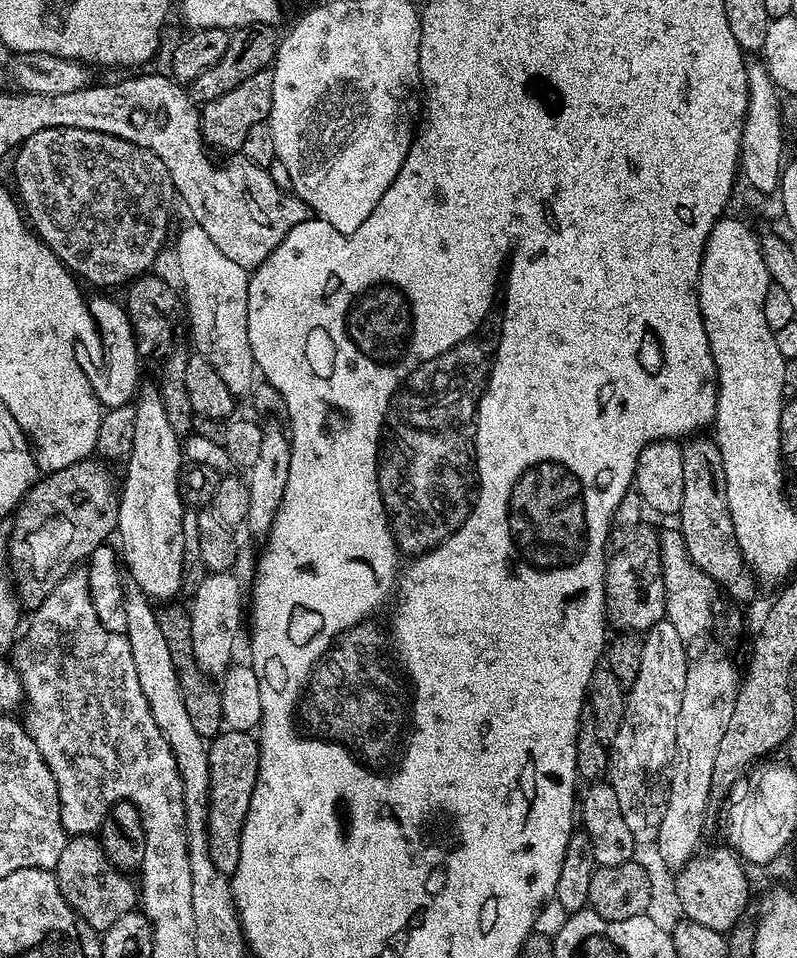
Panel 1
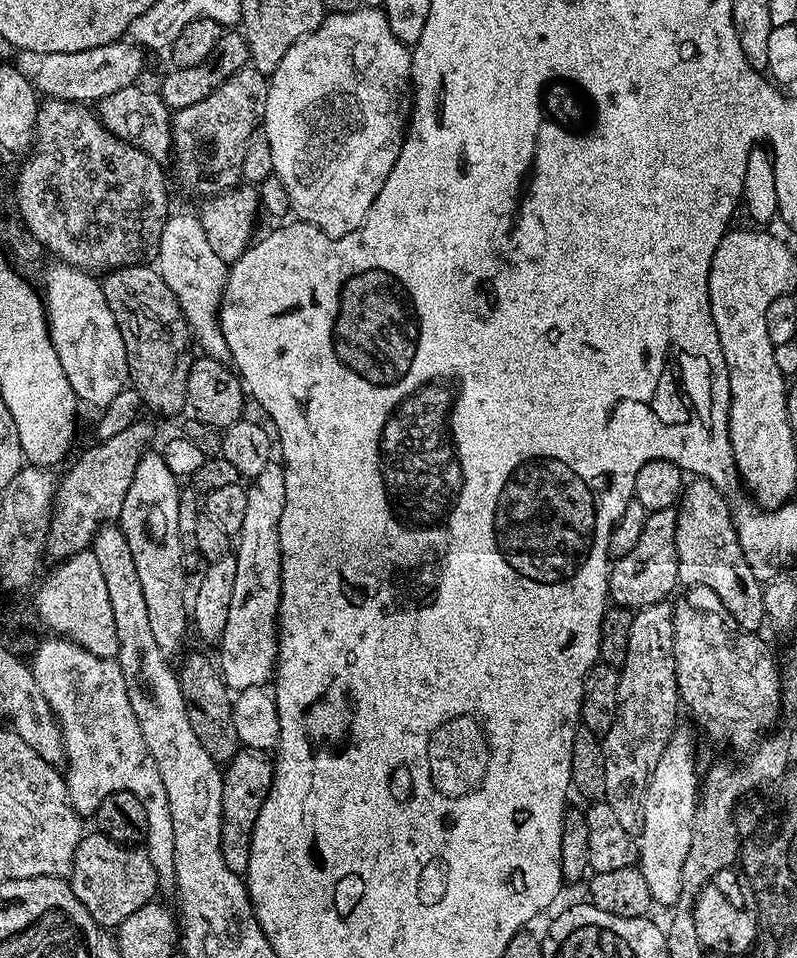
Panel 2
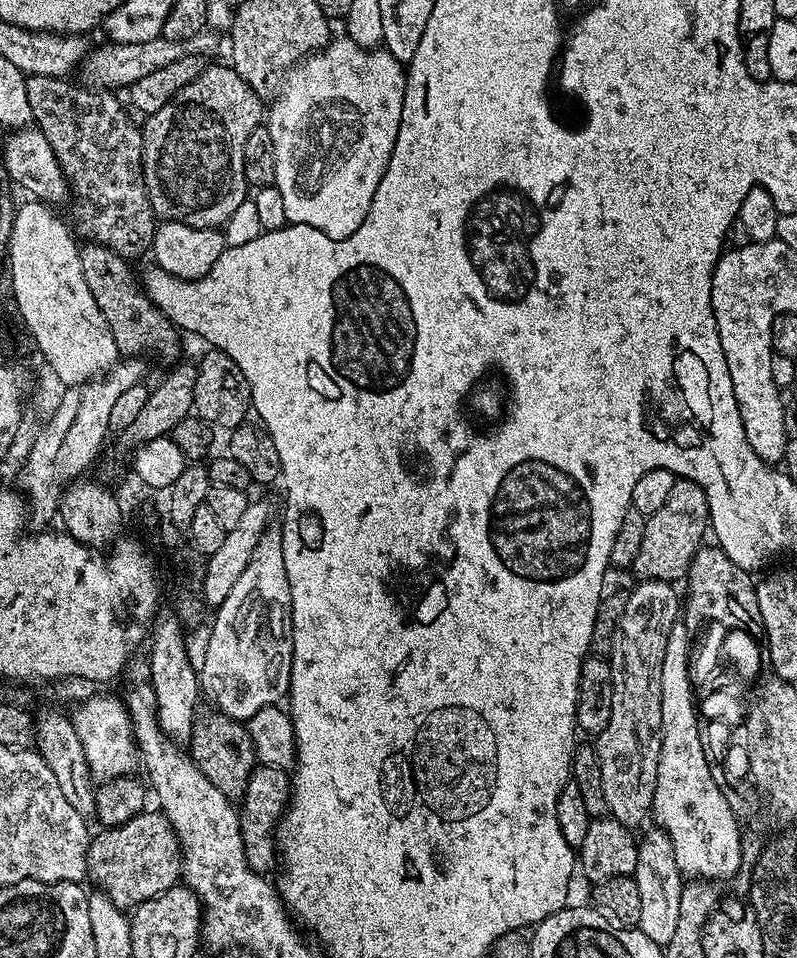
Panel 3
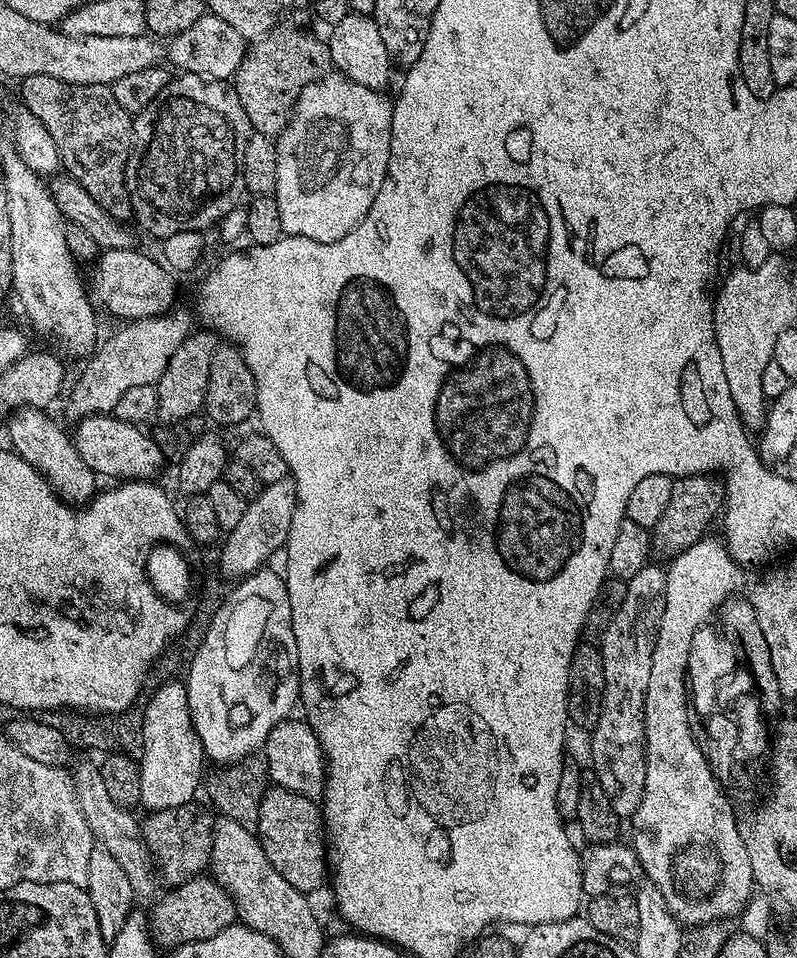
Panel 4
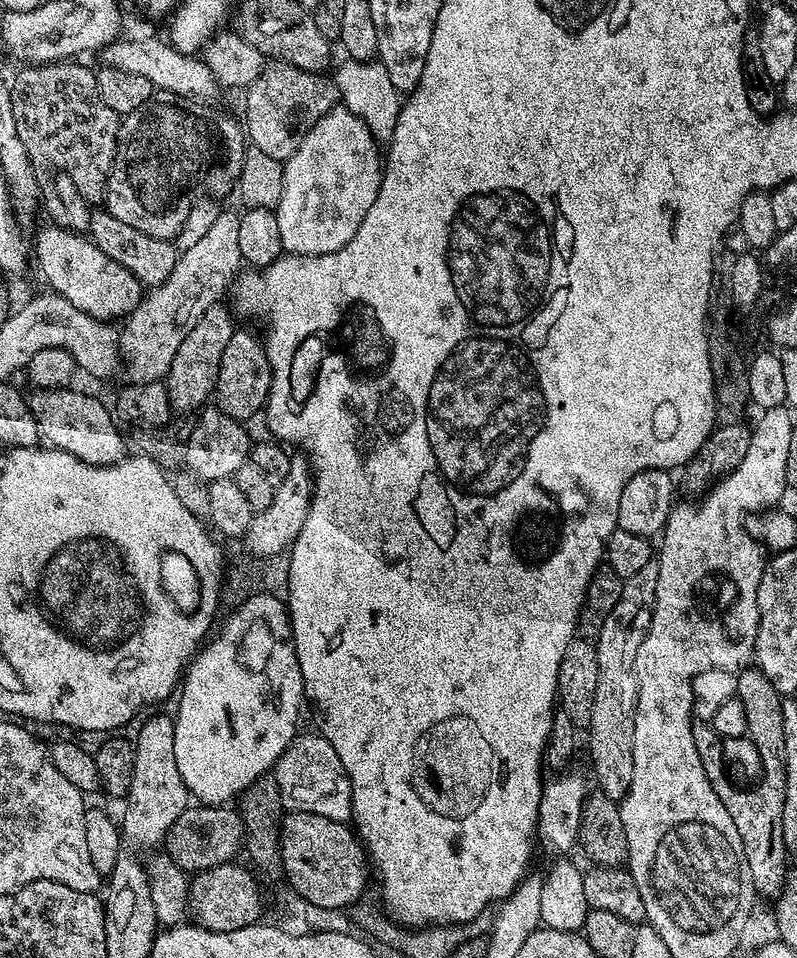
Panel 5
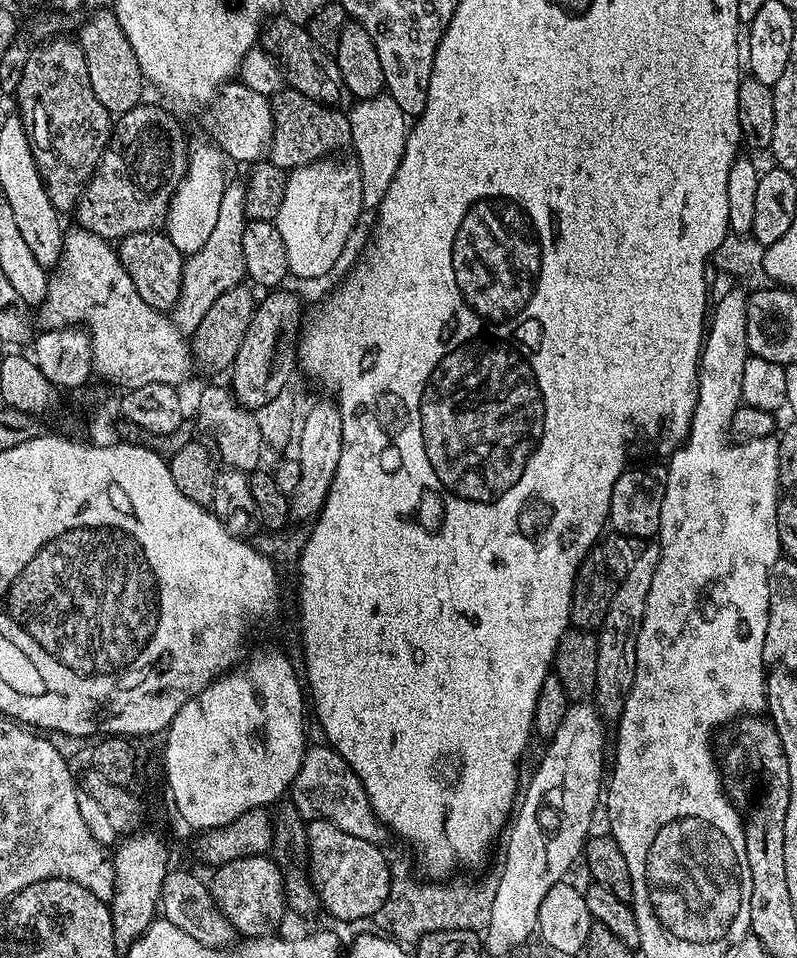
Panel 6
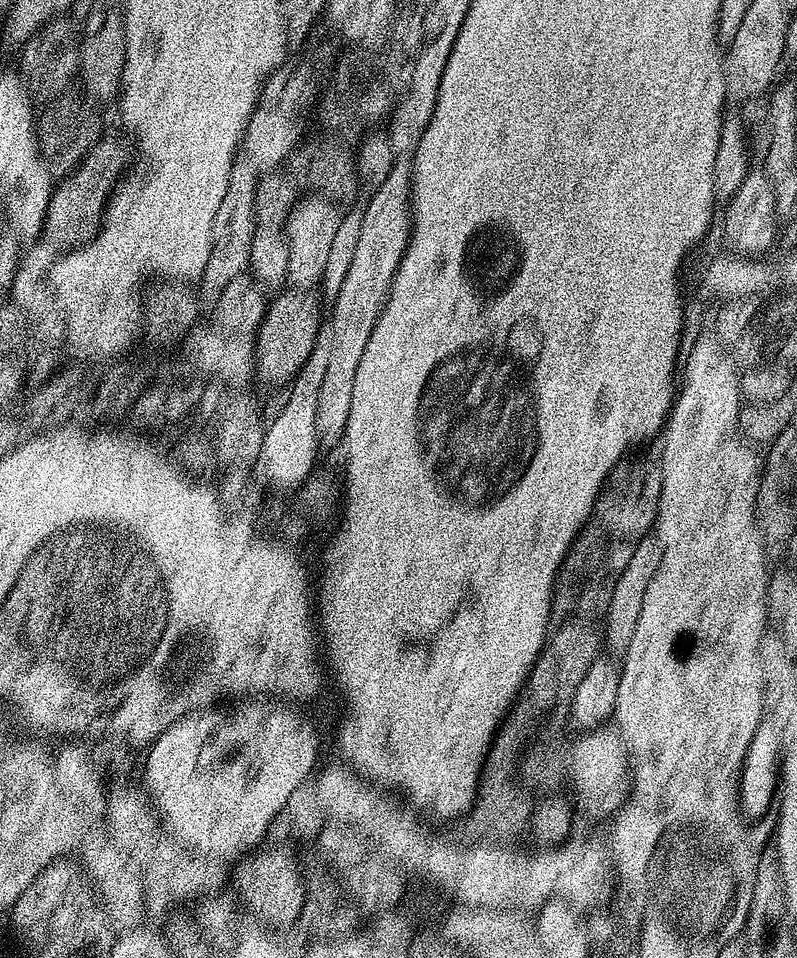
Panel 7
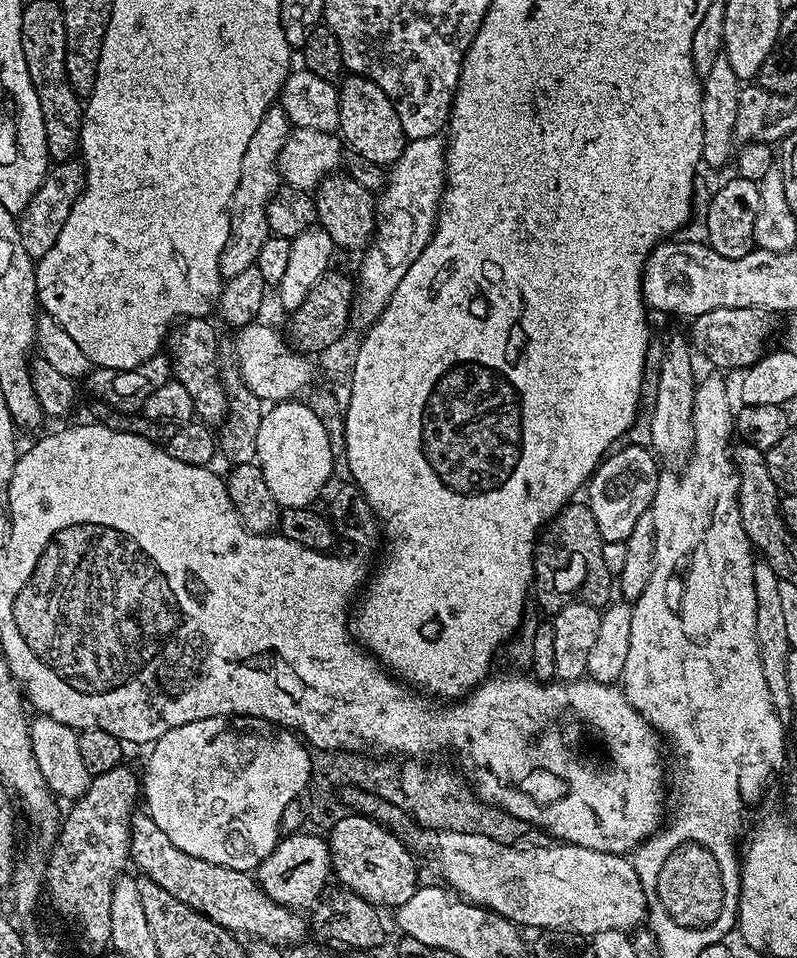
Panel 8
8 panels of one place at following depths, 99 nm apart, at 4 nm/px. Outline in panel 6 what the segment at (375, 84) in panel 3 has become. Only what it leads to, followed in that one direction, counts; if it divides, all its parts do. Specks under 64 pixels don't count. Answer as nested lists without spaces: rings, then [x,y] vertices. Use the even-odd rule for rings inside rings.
[[[340,158],[315,160],[287,173],[285,197],[274,223],[286,246],[289,273],[298,279],[329,275],[364,210],[358,164],[351,159],[336,159]]]

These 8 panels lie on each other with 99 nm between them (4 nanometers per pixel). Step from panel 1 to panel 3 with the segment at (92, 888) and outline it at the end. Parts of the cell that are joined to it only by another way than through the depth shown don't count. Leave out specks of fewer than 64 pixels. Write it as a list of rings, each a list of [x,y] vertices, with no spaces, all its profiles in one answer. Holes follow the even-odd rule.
[[[159,810],[140,812],[130,822],[120,824],[116,828],[101,827],[100,833],[93,835],[88,841],[88,874],[87,879],[96,883],[95,887],[104,892],[114,902],[114,906],[125,910],[137,908],[142,902],[170,890],[182,880],[182,857],[180,839],[164,813]]]

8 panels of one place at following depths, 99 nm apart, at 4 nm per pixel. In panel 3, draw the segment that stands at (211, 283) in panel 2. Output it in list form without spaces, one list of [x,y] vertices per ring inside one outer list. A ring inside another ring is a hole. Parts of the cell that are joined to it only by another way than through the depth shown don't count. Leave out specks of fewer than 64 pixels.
[[[249,203],[246,208],[248,224],[243,220],[243,215],[237,214],[232,217],[227,225],[228,233],[223,236],[223,231],[214,228],[195,228],[186,226],[182,222],[165,220],[156,229],[156,237],[152,240],[150,256],[153,256],[155,267],[166,270],[183,280],[197,280],[202,278],[218,262],[226,245],[242,246],[248,239],[253,240],[261,234],[261,226],[258,220],[258,211],[254,203]]]

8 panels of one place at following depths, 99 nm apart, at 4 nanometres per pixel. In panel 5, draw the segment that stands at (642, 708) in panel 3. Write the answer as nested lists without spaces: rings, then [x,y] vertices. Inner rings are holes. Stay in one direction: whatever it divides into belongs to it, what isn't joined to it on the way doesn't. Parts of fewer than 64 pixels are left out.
[[[654,558],[634,574],[634,578],[624,581],[622,598],[606,626],[602,626],[599,636],[595,637],[598,654],[598,690],[594,690],[594,706],[590,710],[588,732],[588,752],[592,755],[592,772],[596,775],[599,791],[614,801],[621,801],[628,793],[630,774],[634,772],[632,750],[634,740],[634,710],[638,702],[638,678],[636,677],[636,659],[638,646],[652,625],[652,612],[656,608],[658,590],[659,559]]]

